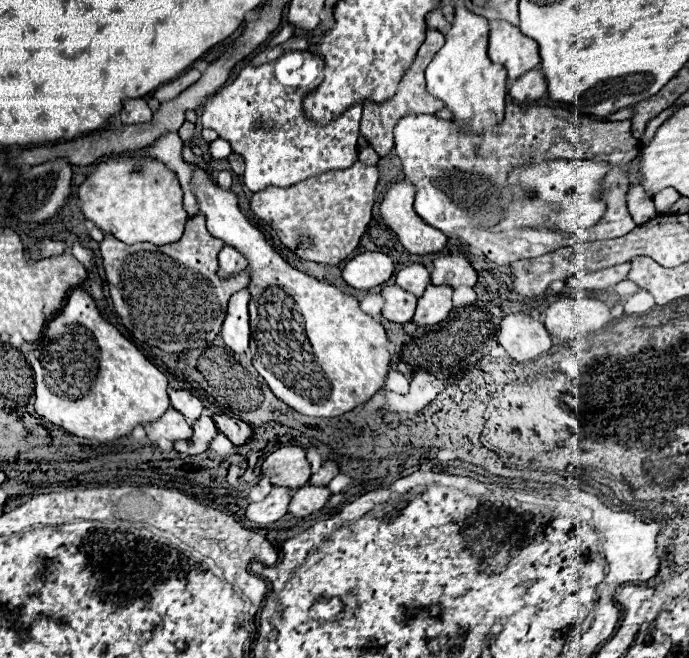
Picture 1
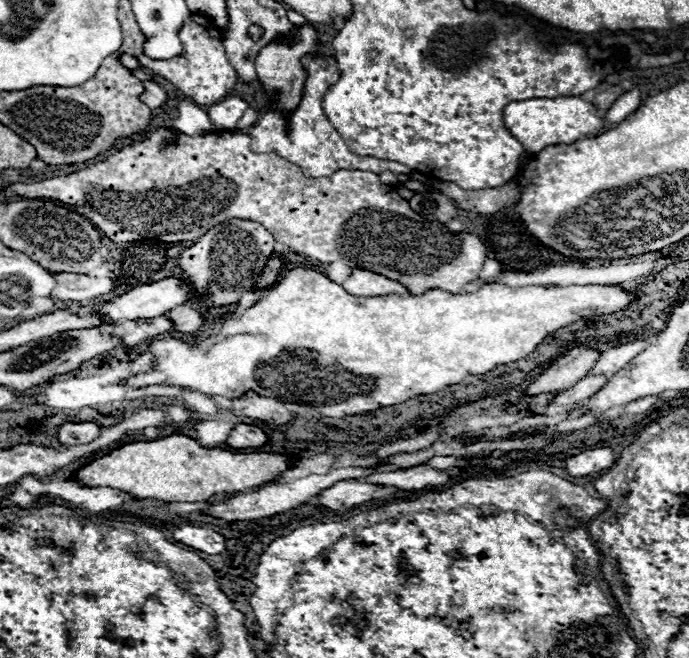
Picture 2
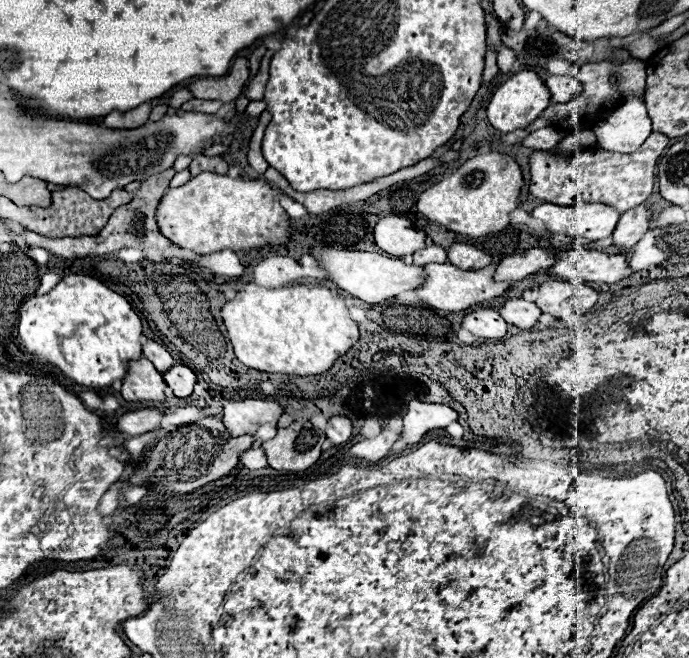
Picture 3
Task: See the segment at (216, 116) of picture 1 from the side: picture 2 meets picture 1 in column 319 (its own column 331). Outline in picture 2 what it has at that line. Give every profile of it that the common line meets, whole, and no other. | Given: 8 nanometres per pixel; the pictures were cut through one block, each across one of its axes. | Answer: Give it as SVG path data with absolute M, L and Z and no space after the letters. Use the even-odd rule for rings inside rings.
M328 72L306 78L302 102L300 102L298 110L288 119L288 129L290 129L288 134L286 131L287 120L279 109L276 108L274 112L264 112L256 124L248 130L248 134L252 136L252 150L274 152L274 154L286 158L288 162L300 166L300 170L310 178L330 176L338 170L368 170L374 174L390 170L394 174L410 174L412 170L404 164L396 164L390 160L376 160L372 156L358 156L358 154L348 150L348 146L344 144L344 140L336 132L336 128L328 122L328 118L322 110L322 98L330 86L328 82L330 82Z

